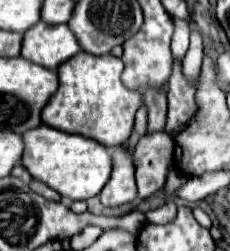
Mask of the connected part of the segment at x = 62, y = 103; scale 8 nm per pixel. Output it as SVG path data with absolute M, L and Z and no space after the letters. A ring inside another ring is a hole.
M80 50L72 60L58 66L60 86L42 110L42 122L64 132L82 134L108 148L124 144L132 134L134 114L142 104L142 96L122 86L122 70L122 60L112 54L94 56Z

